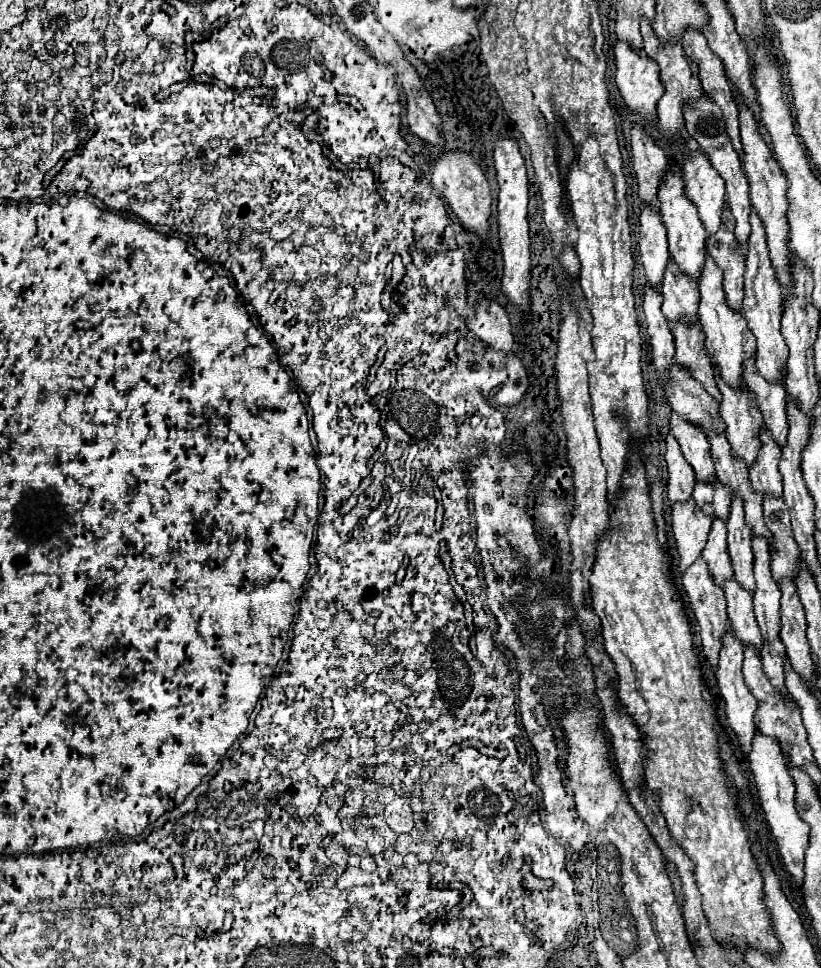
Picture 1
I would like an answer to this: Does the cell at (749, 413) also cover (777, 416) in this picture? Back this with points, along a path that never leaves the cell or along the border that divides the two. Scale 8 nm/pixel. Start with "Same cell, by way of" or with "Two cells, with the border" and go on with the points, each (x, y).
Two cells, with the border (744, 387), (747, 387), (754, 396), (755, 404), (757, 405), (757, 408), (759, 408), (761, 414), (763, 415), (764, 429)

